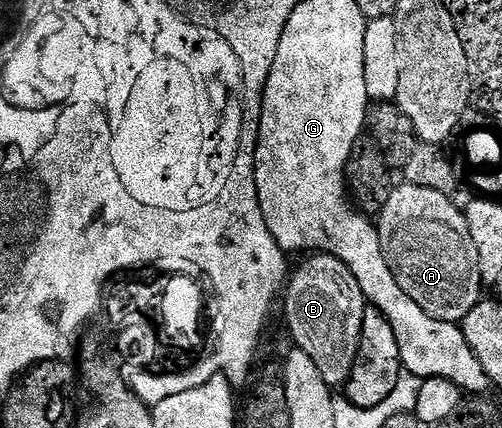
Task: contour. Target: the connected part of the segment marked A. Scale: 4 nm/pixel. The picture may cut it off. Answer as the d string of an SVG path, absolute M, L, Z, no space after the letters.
M401 183L401 186L394 188L389 194L387 203L381 208L379 216L376 218L375 224L377 234L379 235L379 247L383 251L383 259L387 259L387 267L391 271L391 275L395 279L395 283L399 283L399 287L403 287L403 292L411 295L411 299L415 299L415 303L419 303L419 307L423 307L423 311L427 315L431 315L431 319L439 319L440 321L451 321L460 323L472 311L479 302L483 300L483 282L481 280L481 272L479 271L479 259L475 251L475 243L471 243L471 235L469 229L465 225L465 214L458 208L454 202L447 199L447 195L439 195L439 191L431 191L427 187L419 187L408 183Z

